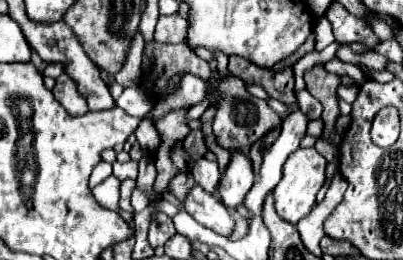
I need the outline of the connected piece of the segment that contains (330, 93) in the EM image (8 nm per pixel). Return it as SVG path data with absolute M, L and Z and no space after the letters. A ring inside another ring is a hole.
M316 66L304 74L306 80L306 90L320 100L324 106L322 120L324 120L324 140L330 140L336 134L336 118L340 114L338 110L338 100L336 100L336 90L340 86L340 76L326 72L322 66Z

